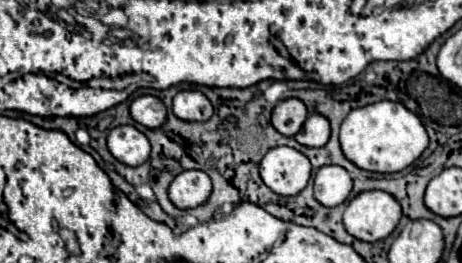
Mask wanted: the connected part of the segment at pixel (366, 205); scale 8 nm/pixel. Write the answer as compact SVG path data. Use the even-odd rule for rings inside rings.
M364 190L354 196L344 212L346 230L366 242L376 242L394 232L402 218L402 208L394 196L382 190Z

